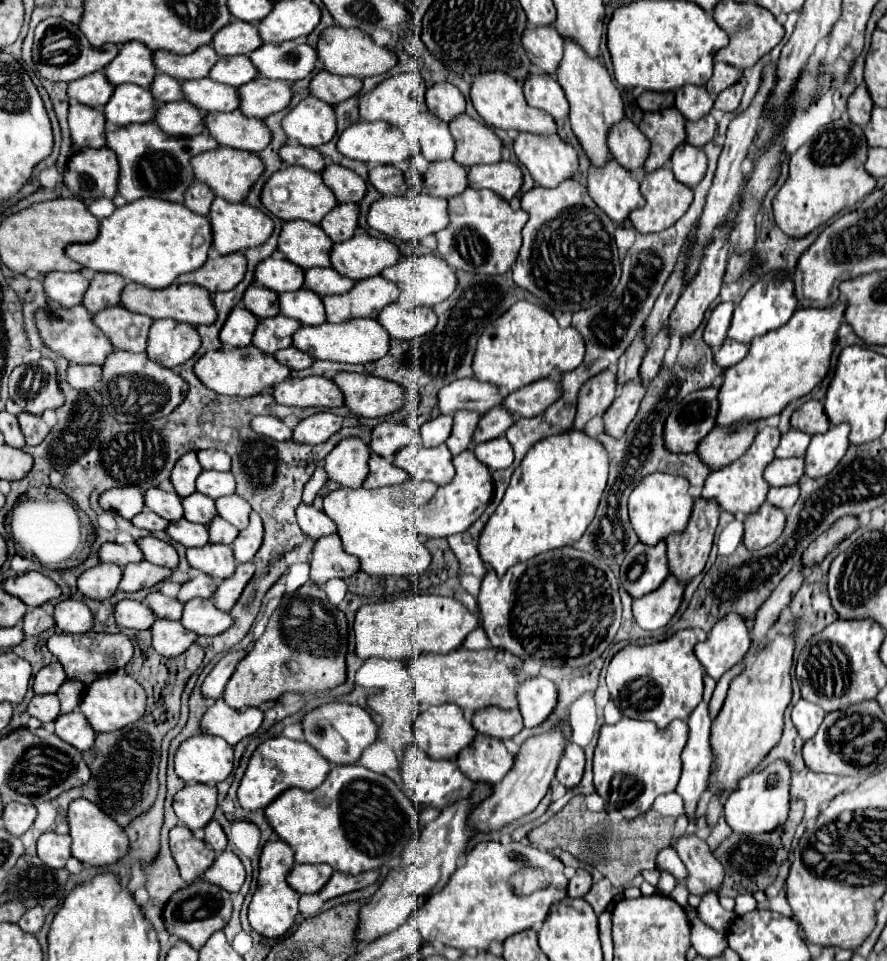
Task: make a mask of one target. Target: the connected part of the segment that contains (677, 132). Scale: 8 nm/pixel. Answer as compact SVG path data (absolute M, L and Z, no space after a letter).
M676 108L644 114L640 130L650 140L650 154L644 162L644 172L654 172L670 160L674 148L686 140L684 124L686 118L680 116Z

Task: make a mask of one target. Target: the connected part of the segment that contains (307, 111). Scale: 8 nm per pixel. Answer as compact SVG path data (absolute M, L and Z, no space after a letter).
M310 94L284 116L282 128L286 136L296 140L298 144L316 148L332 140L332 136L336 134L334 108Z

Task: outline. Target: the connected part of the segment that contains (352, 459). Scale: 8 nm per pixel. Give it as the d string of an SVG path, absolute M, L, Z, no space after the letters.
M344 438L340 446L336 446L326 458L324 458L324 470L330 480L340 482L346 488L360 488L364 478L368 476L368 458L370 458L370 448L362 438Z

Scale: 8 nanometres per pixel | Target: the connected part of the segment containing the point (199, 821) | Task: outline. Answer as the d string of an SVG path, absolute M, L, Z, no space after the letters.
M188 784L174 796L174 812L190 830L204 828L218 806L216 786Z

